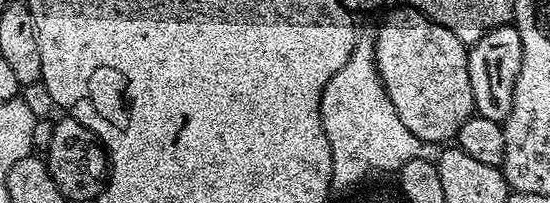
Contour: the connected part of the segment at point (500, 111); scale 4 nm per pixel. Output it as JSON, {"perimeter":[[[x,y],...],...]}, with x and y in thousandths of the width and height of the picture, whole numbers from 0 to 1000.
{"perimeter":[[[931,123],[900,133],[871,182],[851,236],[849,360],[856,374],[856,478],[865,562],[885,576],[885,596],[916,611],[929,557],[936,399],[944,379],[944,340],[951,320],[951,222],[944,202],[944,163]]]}

